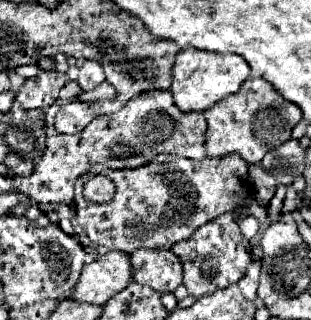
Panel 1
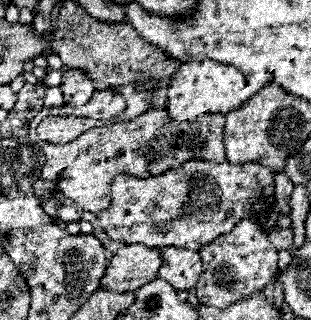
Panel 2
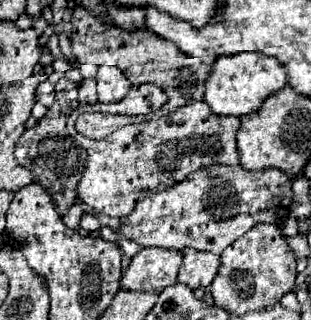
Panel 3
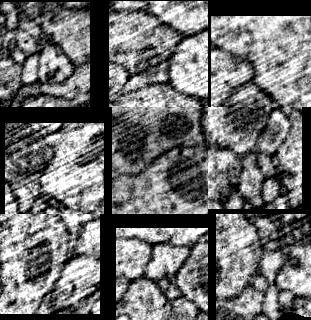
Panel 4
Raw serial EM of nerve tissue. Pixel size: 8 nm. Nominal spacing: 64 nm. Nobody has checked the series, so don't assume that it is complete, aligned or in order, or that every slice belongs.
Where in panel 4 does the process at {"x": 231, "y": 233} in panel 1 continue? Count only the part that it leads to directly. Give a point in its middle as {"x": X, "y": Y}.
{"x": 224, "y": 252}

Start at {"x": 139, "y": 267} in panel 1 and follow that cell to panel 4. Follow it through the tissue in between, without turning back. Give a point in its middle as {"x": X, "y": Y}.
{"x": 166, "y": 263}

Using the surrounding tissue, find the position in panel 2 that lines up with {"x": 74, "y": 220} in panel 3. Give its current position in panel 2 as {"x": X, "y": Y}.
{"x": 61, "y": 214}

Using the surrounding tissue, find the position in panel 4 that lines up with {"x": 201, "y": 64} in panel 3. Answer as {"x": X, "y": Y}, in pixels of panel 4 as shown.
{"x": 160, "y": 41}

